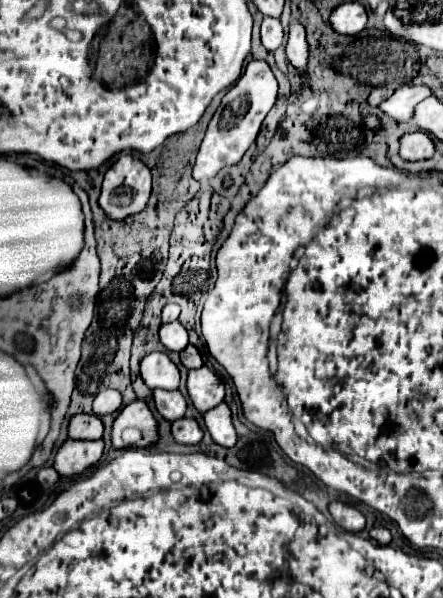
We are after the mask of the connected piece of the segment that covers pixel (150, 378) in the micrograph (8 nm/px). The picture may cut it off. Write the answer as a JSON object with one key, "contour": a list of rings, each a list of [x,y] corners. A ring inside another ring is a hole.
{"contour":[[[152,352],[142,358],[140,374],[148,388],[176,390],[180,384],[180,372],[176,364],[164,352]]]}

